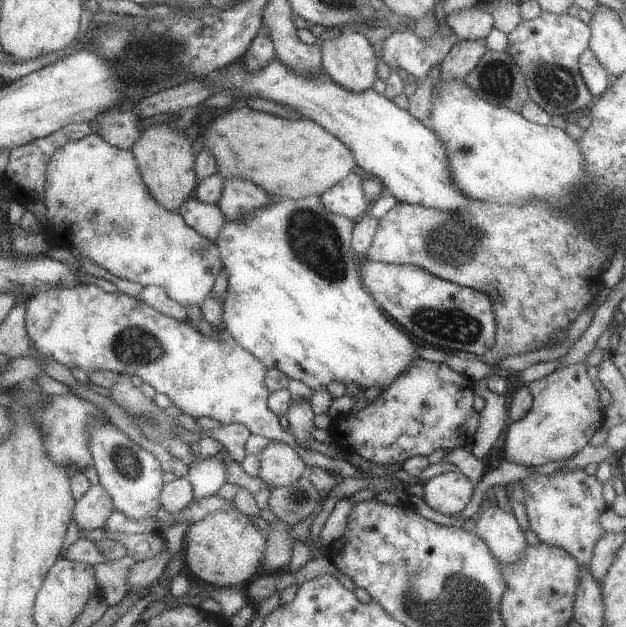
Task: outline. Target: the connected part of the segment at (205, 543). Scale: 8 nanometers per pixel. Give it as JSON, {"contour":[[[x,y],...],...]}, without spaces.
{"contour":[[[231,506],[227,510],[218,510],[206,514],[201,520],[192,522],[186,528],[183,534],[183,545],[181,553],[183,564],[187,570],[198,578],[199,583],[212,588],[235,586],[235,584],[244,584],[255,577],[260,570],[260,564],[266,547],[266,532],[254,526],[248,516],[240,513]]]}

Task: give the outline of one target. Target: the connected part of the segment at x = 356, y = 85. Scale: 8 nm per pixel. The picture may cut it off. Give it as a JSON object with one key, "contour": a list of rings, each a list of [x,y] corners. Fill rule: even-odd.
{"contour":[[[339,29],[335,32],[325,33],[323,42],[319,42],[322,72],[338,85],[350,91],[364,91],[371,89],[376,80],[378,52],[362,33],[349,29]]]}

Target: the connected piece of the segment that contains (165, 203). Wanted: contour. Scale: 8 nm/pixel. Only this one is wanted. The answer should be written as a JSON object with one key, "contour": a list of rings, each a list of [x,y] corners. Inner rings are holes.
{"contour":[[[158,119],[149,121],[140,137],[131,145],[130,153],[137,163],[137,172],[152,199],[165,210],[176,211],[185,200],[192,196],[196,176],[192,166],[194,156],[184,133],[175,131]]]}

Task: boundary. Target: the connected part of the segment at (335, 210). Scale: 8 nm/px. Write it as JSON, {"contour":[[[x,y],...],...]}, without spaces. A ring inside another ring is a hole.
{"contour":[[[351,171],[335,185],[324,190],[318,197],[330,213],[356,220],[368,212],[369,204],[362,193],[361,179]]]}

